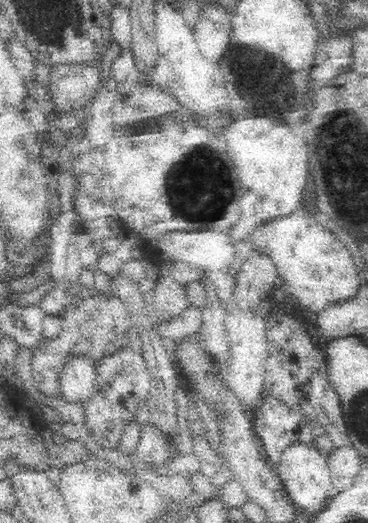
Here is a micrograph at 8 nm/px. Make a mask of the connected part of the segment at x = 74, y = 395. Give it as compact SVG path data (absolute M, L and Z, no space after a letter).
M73 358L63 361L59 383L63 397L70 402L85 402L97 388L97 362L91 358Z

